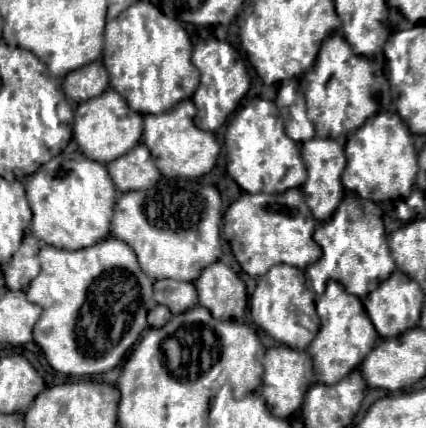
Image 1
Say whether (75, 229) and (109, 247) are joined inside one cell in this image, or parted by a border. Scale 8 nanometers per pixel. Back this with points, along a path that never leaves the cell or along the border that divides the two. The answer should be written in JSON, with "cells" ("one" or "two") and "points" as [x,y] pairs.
{"cells":"two","points":[[40,244],[46,243],[56,248],[75,250],[88,248],[88,246],[94,245],[96,242],[104,240],[104,238],[111,235]]}

